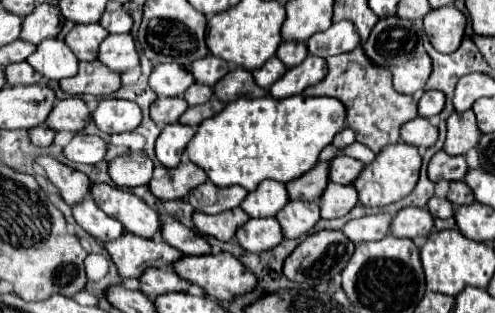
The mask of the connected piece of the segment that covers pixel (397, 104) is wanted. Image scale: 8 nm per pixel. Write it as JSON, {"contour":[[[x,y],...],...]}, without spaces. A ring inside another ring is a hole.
{"contour":[[[358,46],[352,52],[326,58],[328,74],[316,86],[304,90],[306,96],[332,96],[338,98],[346,108],[346,124],[356,132],[356,140],[366,144],[374,154],[384,146],[398,142],[400,126],[418,116],[416,102],[412,96],[400,94],[392,86],[390,72],[382,66],[374,66],[364,50]]]}

